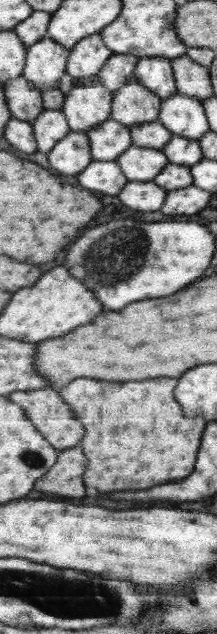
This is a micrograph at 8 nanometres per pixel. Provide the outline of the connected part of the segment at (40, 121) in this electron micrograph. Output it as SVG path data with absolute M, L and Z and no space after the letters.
M44 109L32 121L32 127L40 153L48 153L52 147L56 147L58 141L64 139L72 131L69 128L68 118L61 110Z

